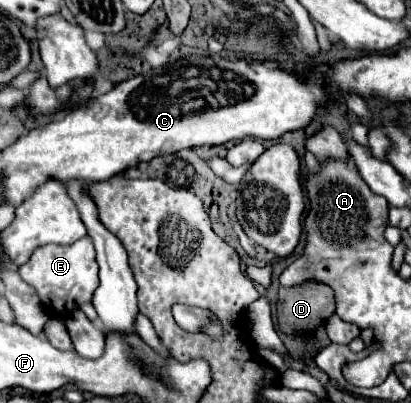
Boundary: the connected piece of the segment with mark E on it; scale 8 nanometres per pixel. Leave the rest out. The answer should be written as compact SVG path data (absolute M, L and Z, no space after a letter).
M89 236L77 240L69 246L47 244L47 246L37 248L33 252L33 256L29 258L29 262L25 262L19 268L19 274L29 286L35 288L45 310L57 312L57 314L49 314L51 318L67 318L71 312L81 308L83 302L91 302L95 286L99 284L95 248L93 248L93 242Z

